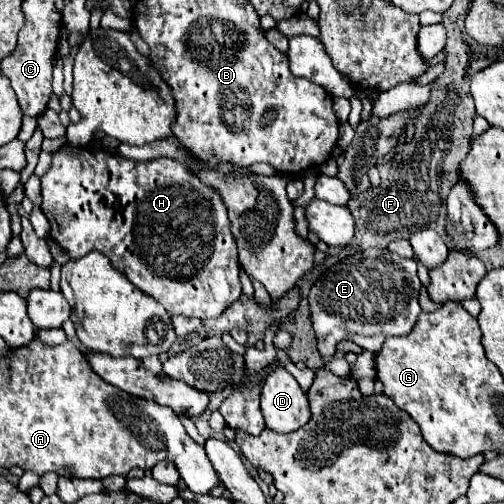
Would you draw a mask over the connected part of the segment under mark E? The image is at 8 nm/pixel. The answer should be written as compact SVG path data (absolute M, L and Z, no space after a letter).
M365 250L331 266L309 292L311 320L321 358L333 356L335 344L341 340L353 340L363 350L377 354L389 336L411 334L421 314L417 302L419 286L417 264L387 250Z

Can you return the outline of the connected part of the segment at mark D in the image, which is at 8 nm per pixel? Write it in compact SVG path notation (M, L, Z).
M283 368L267 374L261 388L261 412L265 426L277 432L299 430L309 422L309 402L297 380Z

